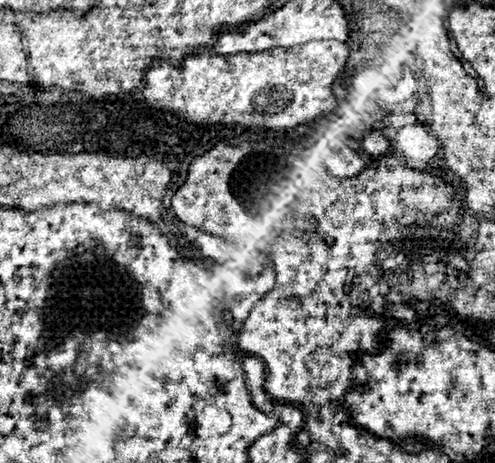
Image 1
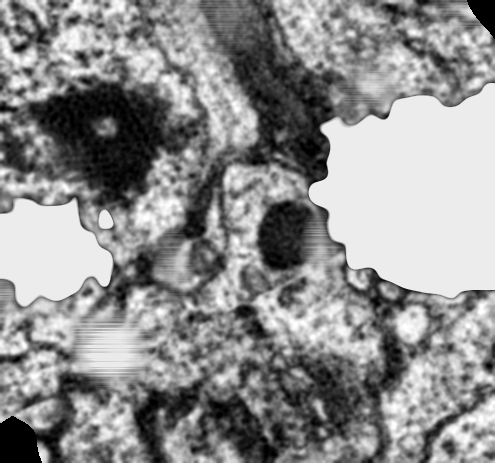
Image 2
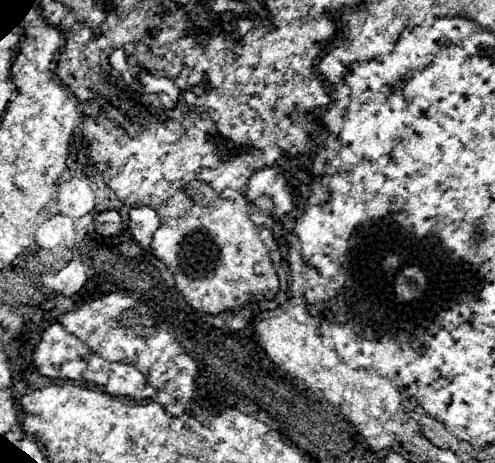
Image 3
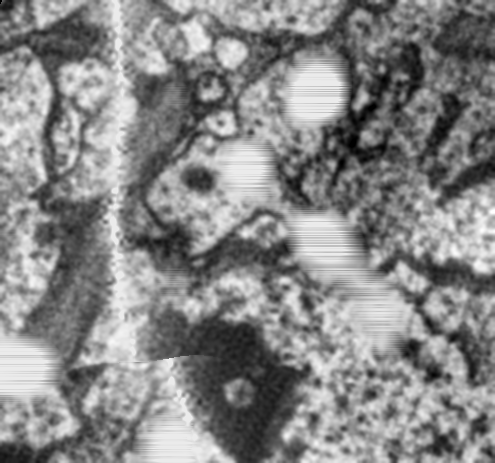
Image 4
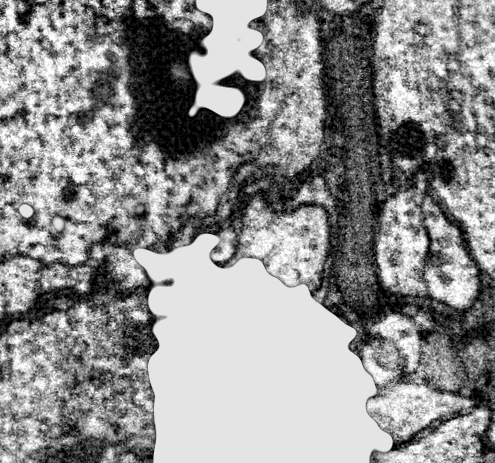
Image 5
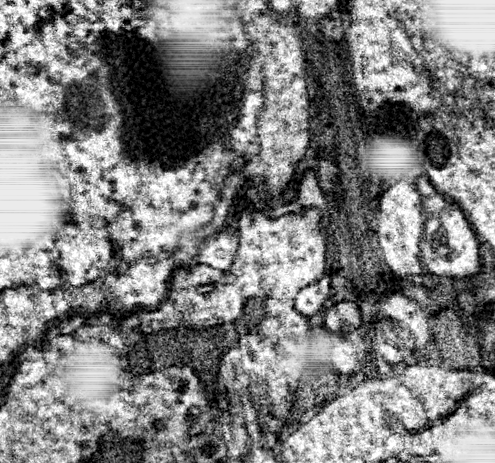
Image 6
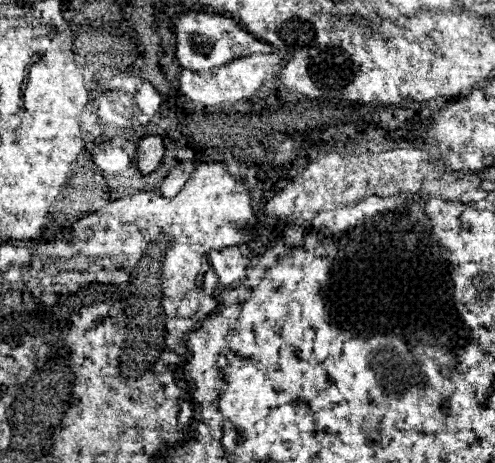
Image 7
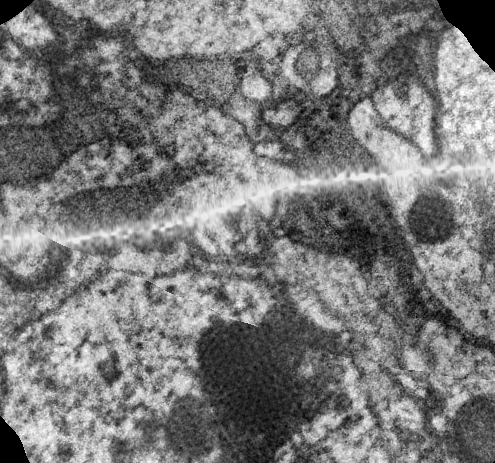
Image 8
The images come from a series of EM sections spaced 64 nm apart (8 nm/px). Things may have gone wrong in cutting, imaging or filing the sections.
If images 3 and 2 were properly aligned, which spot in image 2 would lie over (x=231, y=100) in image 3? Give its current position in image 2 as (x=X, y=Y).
(x=228, y=352)

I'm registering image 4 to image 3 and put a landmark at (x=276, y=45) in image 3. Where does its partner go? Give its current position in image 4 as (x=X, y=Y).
(x=417, y=218)

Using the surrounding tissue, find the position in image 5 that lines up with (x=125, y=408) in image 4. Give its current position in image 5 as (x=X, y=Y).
(x=279, y=15)

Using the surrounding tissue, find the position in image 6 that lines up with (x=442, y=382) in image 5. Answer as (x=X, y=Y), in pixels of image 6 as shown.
(x=458, y=359)

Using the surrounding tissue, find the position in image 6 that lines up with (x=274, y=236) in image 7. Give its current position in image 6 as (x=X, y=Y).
(x=238, y=205)

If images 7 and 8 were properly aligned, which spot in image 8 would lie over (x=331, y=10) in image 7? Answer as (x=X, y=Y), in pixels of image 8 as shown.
(x=480, y=185)

